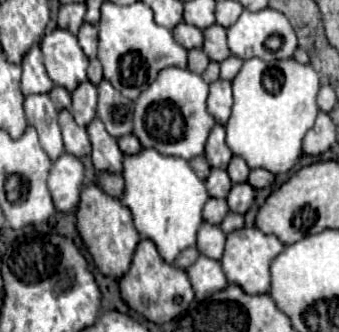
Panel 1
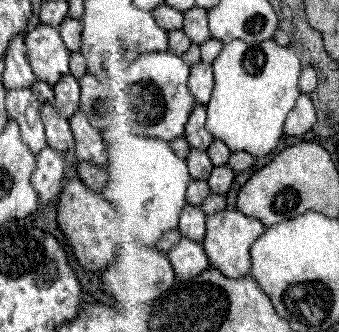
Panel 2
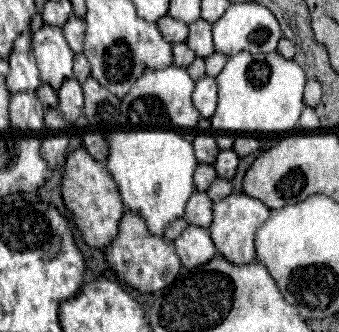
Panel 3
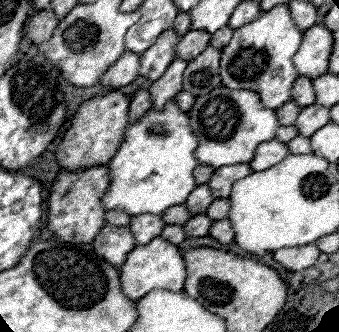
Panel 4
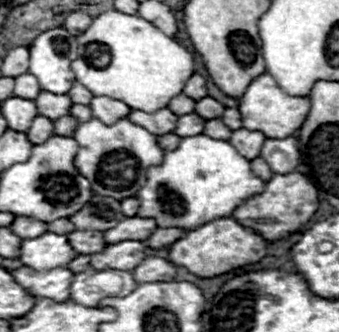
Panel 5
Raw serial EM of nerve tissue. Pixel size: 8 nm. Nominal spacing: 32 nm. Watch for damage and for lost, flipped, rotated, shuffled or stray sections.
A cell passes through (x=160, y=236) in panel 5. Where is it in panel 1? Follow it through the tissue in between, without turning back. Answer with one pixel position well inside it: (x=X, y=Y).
(x=114, y=185)

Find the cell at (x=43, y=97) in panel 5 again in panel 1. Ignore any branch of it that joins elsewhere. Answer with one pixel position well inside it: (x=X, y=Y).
(x=216, y=45)

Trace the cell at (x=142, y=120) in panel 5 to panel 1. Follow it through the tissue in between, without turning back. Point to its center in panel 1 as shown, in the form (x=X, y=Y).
(x=218, y=155)

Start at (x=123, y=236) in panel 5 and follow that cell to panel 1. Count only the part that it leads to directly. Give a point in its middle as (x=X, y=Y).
(x=107, y=157)

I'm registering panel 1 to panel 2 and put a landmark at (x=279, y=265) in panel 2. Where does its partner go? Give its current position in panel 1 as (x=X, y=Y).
(x=297, y=282)

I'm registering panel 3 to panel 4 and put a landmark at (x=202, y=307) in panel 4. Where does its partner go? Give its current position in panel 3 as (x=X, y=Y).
(x=295, y=204)

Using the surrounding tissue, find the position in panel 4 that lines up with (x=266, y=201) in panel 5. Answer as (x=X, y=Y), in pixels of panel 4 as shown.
(x=91, y=196)

